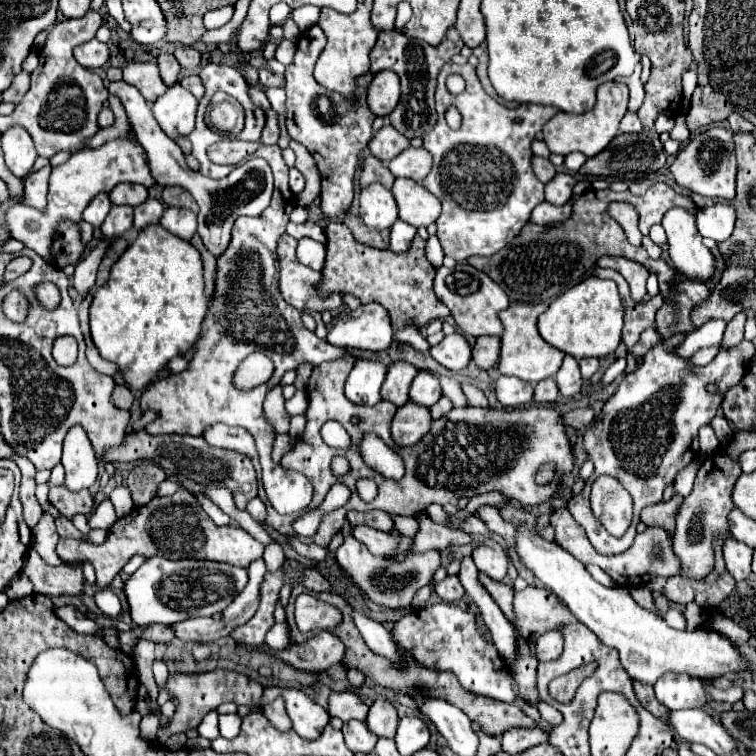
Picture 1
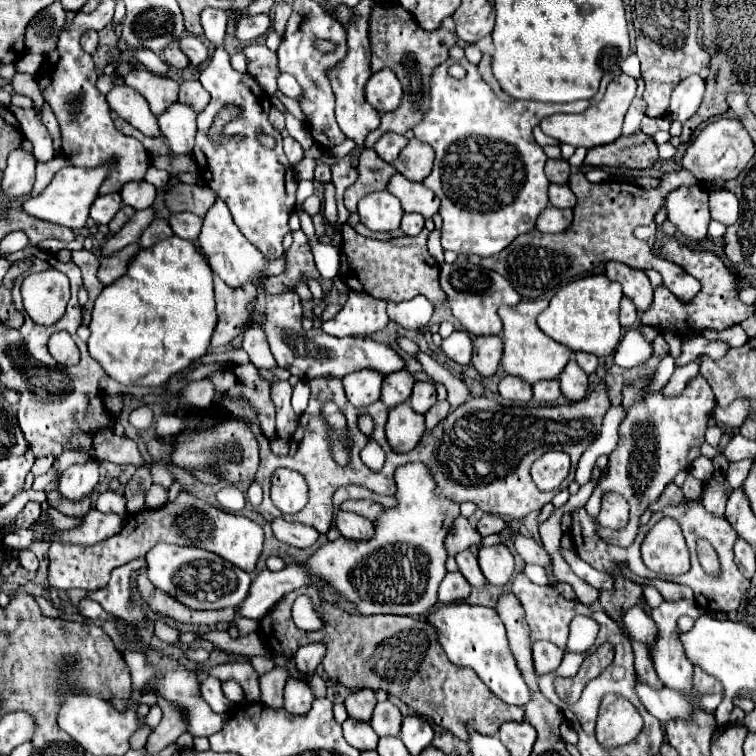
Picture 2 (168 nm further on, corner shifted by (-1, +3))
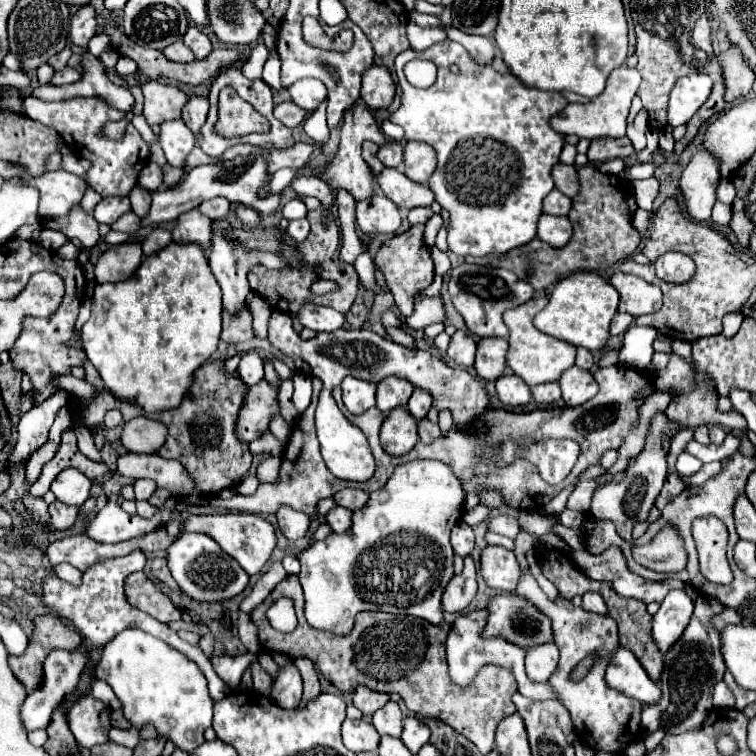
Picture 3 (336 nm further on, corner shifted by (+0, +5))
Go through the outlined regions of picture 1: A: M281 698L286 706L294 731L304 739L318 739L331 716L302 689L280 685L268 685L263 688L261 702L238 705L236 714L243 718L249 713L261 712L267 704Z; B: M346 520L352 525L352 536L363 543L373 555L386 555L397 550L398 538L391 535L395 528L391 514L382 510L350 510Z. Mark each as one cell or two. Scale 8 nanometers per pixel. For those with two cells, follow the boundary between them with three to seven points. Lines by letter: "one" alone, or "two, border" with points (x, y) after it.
A: one
B: two, border (353, 526), (366, 524), (388, 532)

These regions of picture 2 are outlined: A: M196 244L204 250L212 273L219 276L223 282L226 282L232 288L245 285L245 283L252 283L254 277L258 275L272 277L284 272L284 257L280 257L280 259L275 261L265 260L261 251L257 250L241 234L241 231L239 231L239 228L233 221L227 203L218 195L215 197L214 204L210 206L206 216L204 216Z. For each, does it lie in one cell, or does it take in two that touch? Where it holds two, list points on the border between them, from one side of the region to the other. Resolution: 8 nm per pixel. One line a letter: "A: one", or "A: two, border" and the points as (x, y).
A: one

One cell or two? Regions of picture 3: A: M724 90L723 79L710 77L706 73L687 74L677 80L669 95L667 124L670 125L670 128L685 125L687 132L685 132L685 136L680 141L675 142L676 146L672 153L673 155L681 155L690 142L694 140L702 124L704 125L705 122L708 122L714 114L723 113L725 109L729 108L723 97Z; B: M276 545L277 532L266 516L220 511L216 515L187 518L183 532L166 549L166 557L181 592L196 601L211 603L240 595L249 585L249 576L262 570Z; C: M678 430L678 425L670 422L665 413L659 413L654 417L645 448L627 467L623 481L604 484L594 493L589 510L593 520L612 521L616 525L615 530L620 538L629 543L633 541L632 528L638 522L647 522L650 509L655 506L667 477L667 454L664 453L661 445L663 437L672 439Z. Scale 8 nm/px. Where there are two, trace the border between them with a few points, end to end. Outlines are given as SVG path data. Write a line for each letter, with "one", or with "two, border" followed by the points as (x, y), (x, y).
A: two, border (716, 79), (709, 96), (685, 125)
B: two, border (183, 531), (206, 533), (231, 555), (249, 575)
C: one

